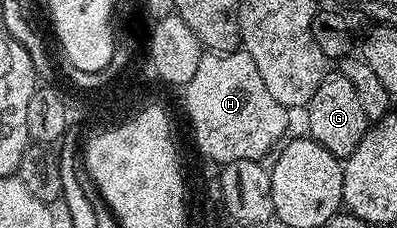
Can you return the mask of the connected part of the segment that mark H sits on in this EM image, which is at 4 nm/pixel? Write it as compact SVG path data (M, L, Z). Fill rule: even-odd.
M244 50L202 53L198 71L183 94L198 150L220 165L235 160L260 161L288 133L289 108L271 96L255 60Z

